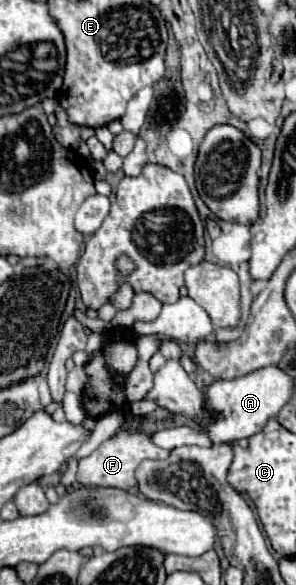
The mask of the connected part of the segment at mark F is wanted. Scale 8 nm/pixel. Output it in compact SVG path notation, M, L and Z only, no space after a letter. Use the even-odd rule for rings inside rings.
M119 431L111 439L107 439L99 449L95 449L89 457L79 461L77 467L77 481L85 487L119 487L129 489L135 485L135 469L143 459L165 459L169 451L159 449L153 445L151 437L133 433L133 431Z

